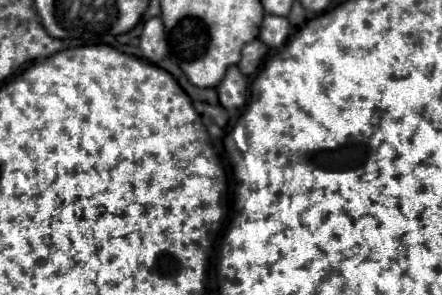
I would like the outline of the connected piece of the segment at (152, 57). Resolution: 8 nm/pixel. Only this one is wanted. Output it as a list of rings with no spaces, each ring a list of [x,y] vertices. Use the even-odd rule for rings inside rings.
[[[150,18],[144,22],[139,47],[144,58],[152,64],[158,64],[168,54],[168,42],[166,42],[166,34],[164,34],[164,24],[160,18]]]

